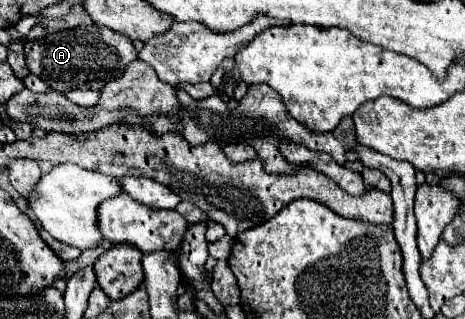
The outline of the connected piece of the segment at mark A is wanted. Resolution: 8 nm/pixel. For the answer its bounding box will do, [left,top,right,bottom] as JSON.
[24,25,138,91]

